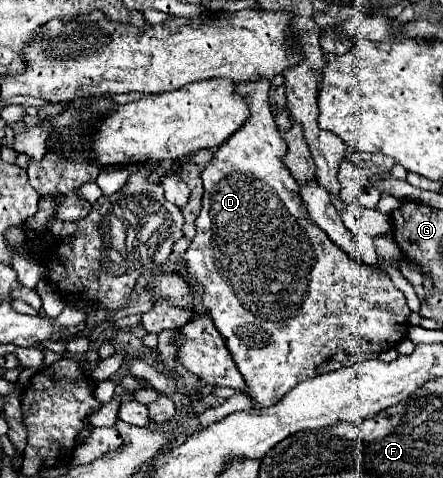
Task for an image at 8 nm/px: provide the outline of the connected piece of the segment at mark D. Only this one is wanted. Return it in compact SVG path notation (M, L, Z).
M256 80L256 82L240 82L238 92L250 102L250 120L238 130L234 132L216 152L214 158L210 160L210 164L206 166L206 170L202 172L202 180L204 180L204 198L202 198L202 210L196 218L196 236L192 238L188 250L184 252L184 266L186 272L190 274L190 278L200 284L202 288L202 306L206 308L206 312L210 314L210 318L214 320L218 332L222 334L234 362L238 364L240 374L244 376L246 384L248 384L248 394L254 398L256 408L262 406L272 406L276 404L280 398L284 398L286 392L290 392L296 384L308 380L310 376L314 376L314 368L331 357L334 353L344 351L346 354L380 354L384 350L396 348L398 342L404 342L408 338L408 318L410 318L410 308L406 304L404 294L392 284L392 280L388 278L388 274L384 274L382 270L374 268L374 266L366 266L366 264L358 264L352 256L346 256L346 252L342 252L342 248L338 248L316 224L312 224L306 208L302 206L302 200L298 196L298 184L294 180L294 176L290 174L288 168L284 168L282 156L286 154L286 142L282 138L282 132L276 126L274 114L270 112L270 104L268 104L268 90L270 90L270 82L268 80Z

